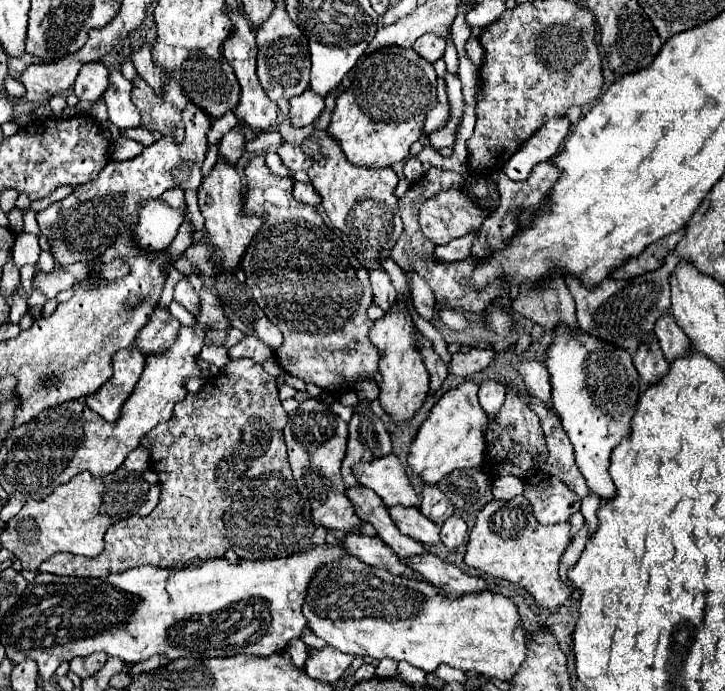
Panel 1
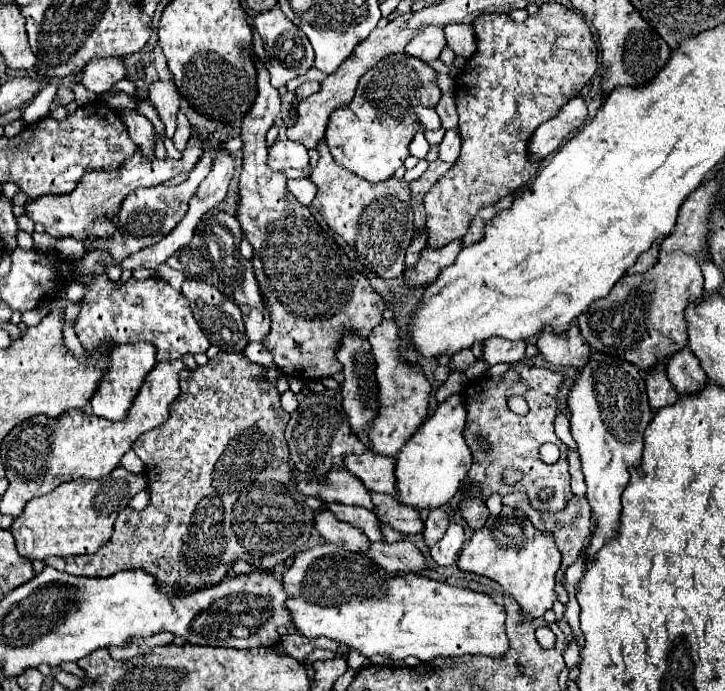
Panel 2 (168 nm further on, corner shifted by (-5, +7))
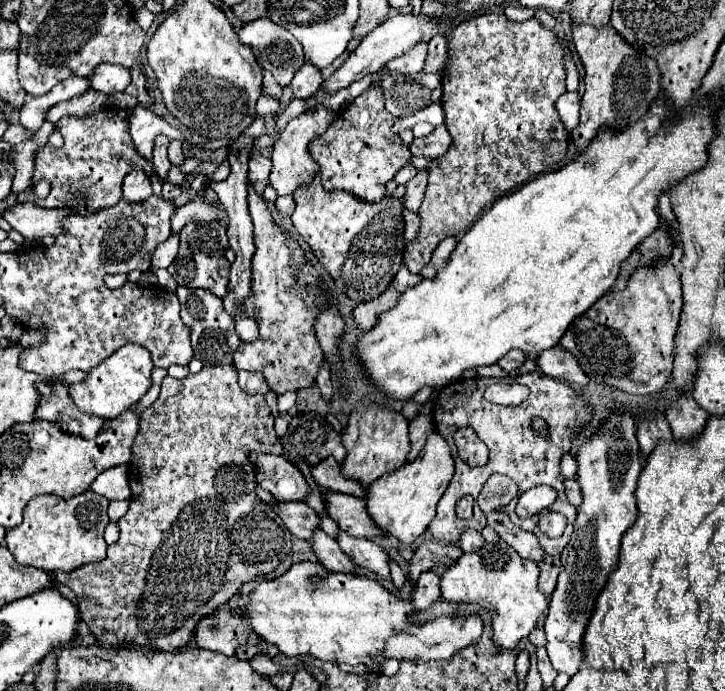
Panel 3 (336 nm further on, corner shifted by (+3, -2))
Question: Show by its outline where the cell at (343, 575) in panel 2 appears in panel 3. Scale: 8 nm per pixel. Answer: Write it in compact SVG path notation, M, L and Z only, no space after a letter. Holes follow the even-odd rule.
M316 561L296 563L284 575L260 581L250 593L248 603L244 605L244 617L252 631L270 645L276 645L280 653L286 657L298 655L312 655L320 661L332 663L346 663L346 665L382 665L384 659L396 657L398 661L404 659L450 659L460 647L468 647L468 643L476 643L482 635L482 619L480 617L456 617L456 619L436 619L426 625L410 625L408 615L416 613L410 601L404 601L390 591L386 591L378 581L368 579L364 575L352 573L336 573L320 567Z

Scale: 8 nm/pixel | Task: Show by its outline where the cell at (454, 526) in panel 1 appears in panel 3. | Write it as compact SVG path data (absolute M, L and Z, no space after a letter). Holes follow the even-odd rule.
M426 571L420 575L412 595L410 603L416 607L416 611L426 611L438 597L440 597L440 577L434 571Z

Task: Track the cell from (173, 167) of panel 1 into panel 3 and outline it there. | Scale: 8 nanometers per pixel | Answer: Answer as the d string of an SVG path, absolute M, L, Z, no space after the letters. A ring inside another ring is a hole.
M16 203L4 211L4 219L26 239L42 239L46 235L60 235L60 221L68 217L68 209L44 209L36 203Z

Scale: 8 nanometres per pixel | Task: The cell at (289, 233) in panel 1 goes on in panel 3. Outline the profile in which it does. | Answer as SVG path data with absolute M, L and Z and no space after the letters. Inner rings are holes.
M248 191L248 205L254 223L256 253L252 257L252 295L242 303L242 311L258 323L260 335L252 343L240 343L234 353L234 367L244 371L260 371L270 391L282 395L286 391L310 387L324 359L320 343L314 335L316 311L324 307L324 303L316 299L316 291L320 291L328 303L338 303L338 299L320 283L316 269L306 259L300 245L284 233L282 227L270 221L266 201Z

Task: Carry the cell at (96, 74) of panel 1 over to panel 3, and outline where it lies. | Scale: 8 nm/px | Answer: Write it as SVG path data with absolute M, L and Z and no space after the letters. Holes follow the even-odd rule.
M100 65L90 77L90 83L94 91L100 91L104 95L120 93L130 83L130 71L120 65Z

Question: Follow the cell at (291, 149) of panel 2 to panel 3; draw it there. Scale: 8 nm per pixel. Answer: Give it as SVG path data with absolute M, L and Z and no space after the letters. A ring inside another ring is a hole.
M252 155L250 157L250 169L248 169L248 183L250 187L262 195L264 187L268 187L268 175L270 175L272 161L264 155Z

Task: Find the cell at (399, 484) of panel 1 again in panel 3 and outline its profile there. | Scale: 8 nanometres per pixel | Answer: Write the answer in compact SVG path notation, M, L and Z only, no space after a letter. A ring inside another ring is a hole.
M334 457L322 459L320 463L312 465L310 473L312 473L314 481L328 491L340 491L340 493L348 493L348 495L356 495L356 497L366 495L366 489L360 487L360 483L354 483L352 479L344 479L340 475L340 465L336 463Z

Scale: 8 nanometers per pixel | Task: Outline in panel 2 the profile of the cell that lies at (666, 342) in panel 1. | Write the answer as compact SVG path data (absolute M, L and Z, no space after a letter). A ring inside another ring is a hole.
M682 348L674 352L672 356L668 356L666 372L668 372L670 382L676 386L678 394L696 392L706 382L706 374L698 358L688 348Z

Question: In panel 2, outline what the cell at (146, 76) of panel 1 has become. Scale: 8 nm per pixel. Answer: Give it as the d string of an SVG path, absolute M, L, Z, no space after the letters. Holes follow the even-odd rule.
M172 78L152 80L148 92L150 92L150 100L154 102L154 106L158 110L160 120L164 122L166 136L172 139L176 132L176 112L180 108L180 100L182 100L182 96L176 90L174 80Z

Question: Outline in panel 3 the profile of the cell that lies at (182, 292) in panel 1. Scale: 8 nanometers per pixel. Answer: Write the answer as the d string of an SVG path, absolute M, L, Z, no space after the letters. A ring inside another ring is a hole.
M178 287L176 295L180 299L182 321L190 327L194 357L202 361L202 365L230 365L236 347L240 345L240 337L234 329L234 319L226 313L222 299L208 289L188 289Z

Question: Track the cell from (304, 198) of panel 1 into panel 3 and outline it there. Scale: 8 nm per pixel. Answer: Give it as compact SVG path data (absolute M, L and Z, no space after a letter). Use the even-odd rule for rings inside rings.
M292 195L278 197L276 199L276 209L278 209L280 217L290 217L294 213L294 197Z

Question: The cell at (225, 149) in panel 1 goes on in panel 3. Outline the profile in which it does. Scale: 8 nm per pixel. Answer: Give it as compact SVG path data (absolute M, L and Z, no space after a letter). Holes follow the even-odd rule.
M172 235L166 243L156 247L152 255L152 269L160 269L160 267L166 269L170 261L176 257L176 247L178 247L178 235Z

